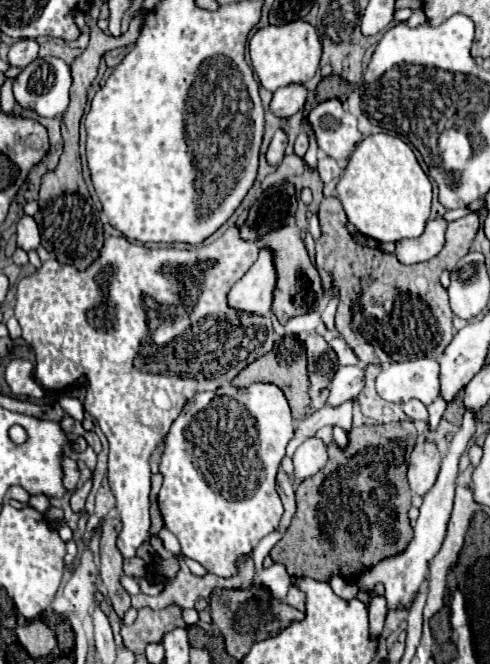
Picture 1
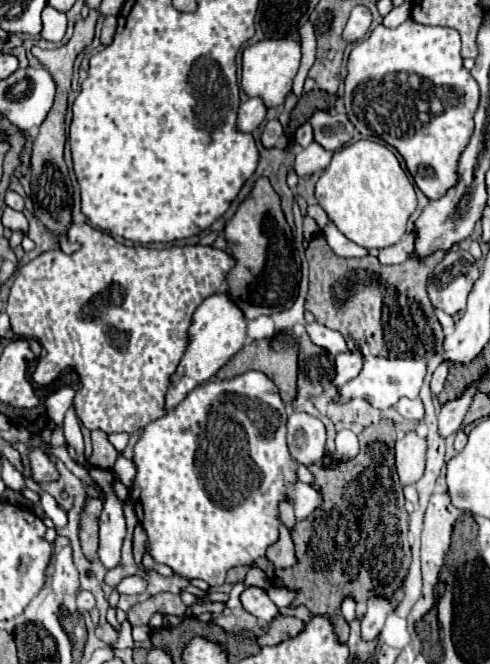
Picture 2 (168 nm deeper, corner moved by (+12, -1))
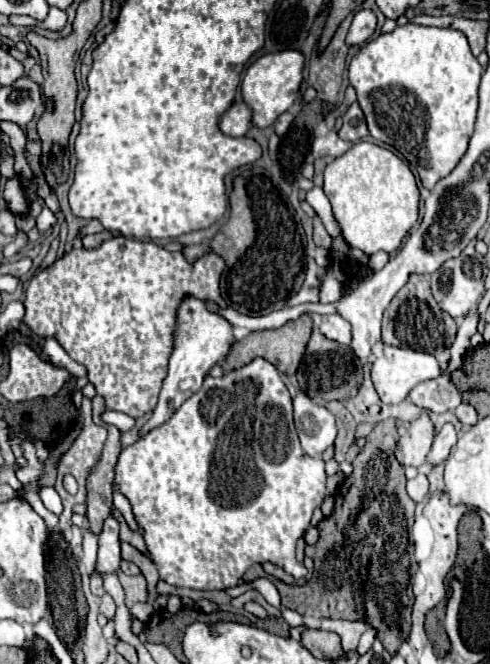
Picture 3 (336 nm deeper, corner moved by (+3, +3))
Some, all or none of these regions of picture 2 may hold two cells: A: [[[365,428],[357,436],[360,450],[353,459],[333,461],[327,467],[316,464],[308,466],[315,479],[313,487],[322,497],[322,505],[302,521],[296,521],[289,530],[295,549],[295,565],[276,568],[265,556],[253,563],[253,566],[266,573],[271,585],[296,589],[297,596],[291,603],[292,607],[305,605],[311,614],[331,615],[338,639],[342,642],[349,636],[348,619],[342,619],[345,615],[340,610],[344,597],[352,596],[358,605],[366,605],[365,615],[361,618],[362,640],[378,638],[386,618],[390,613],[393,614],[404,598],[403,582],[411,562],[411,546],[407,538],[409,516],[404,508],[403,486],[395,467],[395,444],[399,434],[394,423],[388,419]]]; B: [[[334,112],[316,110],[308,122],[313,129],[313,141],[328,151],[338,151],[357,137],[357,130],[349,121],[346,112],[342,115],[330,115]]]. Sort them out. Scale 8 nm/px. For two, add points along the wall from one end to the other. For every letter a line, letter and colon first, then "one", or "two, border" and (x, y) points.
A: two, border (402, 586), (389, 596), (370, 596), (366, 600), (366, 604)
B: one

